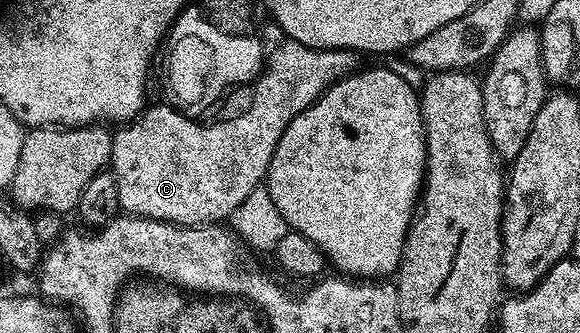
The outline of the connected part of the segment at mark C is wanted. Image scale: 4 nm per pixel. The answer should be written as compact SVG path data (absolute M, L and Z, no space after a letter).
M289 38L283 41L271 52L269 49L264 60L265 71L252 88L254 105L247 112L219 124L198 124L202 122L185 116L169 103L151 103L145 111L113 133L114 145L108 168L116 178L118 206L123 213L180 224L184 228L217 224L229 218L244 198L265 181L276 142L280 142L292 118L312 106L312 102L320 99L330 85L351 75L359 67L360 60L359 53L351 52L349 48L309 48Z

